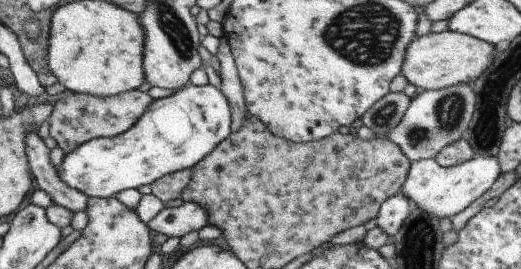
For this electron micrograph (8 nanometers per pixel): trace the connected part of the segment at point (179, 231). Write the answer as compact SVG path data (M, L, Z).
M185 202L180 207L165 207L148 225L156 234L181 238L193 230L200 231L209 223L209 214L203 206L197 202Z

